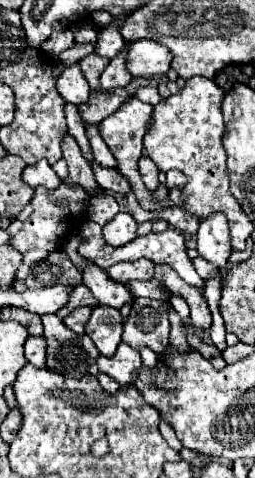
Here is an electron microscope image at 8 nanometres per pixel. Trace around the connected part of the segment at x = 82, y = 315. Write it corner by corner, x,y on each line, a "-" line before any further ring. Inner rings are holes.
78,307
78,309
74,309
68,317
64,317
62,321
64,321
66,327
70,327
70,329
76,331
78,335
82,335
82,333
84,333
84,325
88,323
90,313
92,313
90,307

